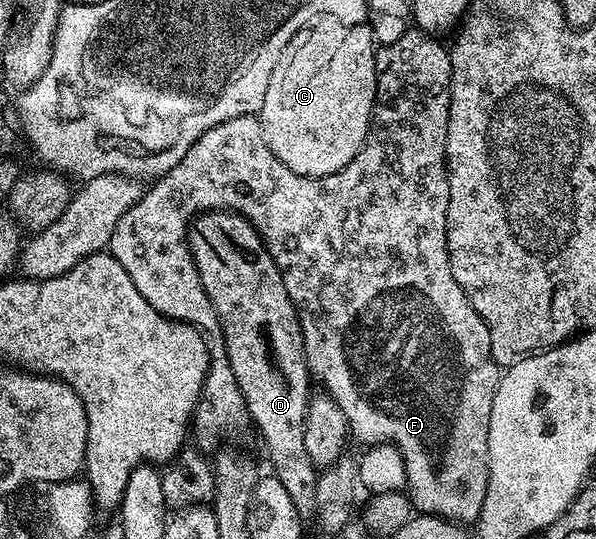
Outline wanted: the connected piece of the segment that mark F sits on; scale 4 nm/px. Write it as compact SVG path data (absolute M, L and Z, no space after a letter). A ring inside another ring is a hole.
M410 27L401 38L390 45L382 45L376 50L377 61L377 100L373 107L372 125L369 127L369 136L365 145L357 155L342 170L335 171L326 177L304 177L291 171L290 167L285 166L275 151L271 149L268 139L265 137L264 127L256 116L236 117L227 119L211 131L207 131L165 173L161 174L152 182L153 187L142 194L135 204L130 207L123 219L115 227L107 246L108 252L112 253L113 258L131 275L131 283L155 307L158 313L163 313L168 317L175 319L175 309L177 305L183 305L183 297L191 297L193 291L193 277L191 277L191 267L189 265L177 265L177 253L157 253L157 249L151 243L151 231L149 231L149 215L155 205L159 205L159 197L165 197L163 201L169 201L169 195L177 195L177 199L183 197L179 189L199 189L197 181L211 183L207 187L213 187L217 179L209 175L227 175L233 183L255 183L255 191L273 193L273 201L283 199L285 207L273 207L275 211L281 209L281 213L293 213L293 225L311 225L315 231L315 241L317 241L317 329L307 329L307 335L303 335L305 344L305 362L309 368L310 378L314 382L321 381L322 390L327 391L327 396L335 399L347 415L349 432L354 438L365 441L366 446L384 445L386 443L393 445L403 455L405 466L407 467L407 496L413 503L414 510L431 517L441 517L444 521L456 521L458 523L476 522L478 515L483 507L483 499L487 495L487 483L489 482L489 444L487 435L489 434L489 424L491 423L491 403L495 403L495 391L500 385L502 370L497 370L499 365L498 358L493 356L491 347L491 335L487 323L475 311L475 307L470 303L468 295L455 283L455 275L451 275L451 259L447 251L447 203L449 202L449 170L445 168L445 148L447 147L447 123L449 122L449 88L453 86L453 72L451 71L451 59L449 58L449 49L441 46L436 36L425 32L424 29ZM165 189L171 189L167 195L163 193Z

